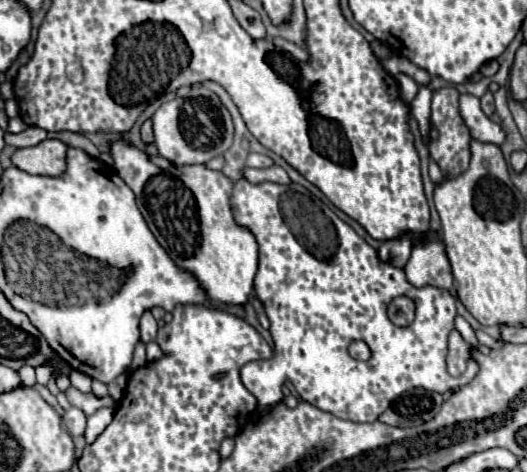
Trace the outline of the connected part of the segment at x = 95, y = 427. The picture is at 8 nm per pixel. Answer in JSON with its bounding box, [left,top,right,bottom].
[85,409,113,443]

